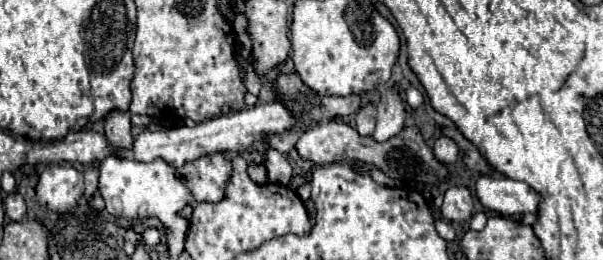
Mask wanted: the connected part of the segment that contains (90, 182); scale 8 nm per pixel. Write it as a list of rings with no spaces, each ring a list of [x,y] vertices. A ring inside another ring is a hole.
[[[87,169],[83,173],[85,177],[85,197],[91,197],[97,191],[97,181],[99,181],[99,171],[97,169]]]

